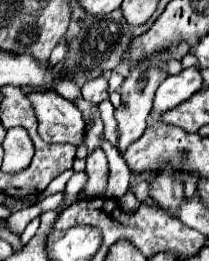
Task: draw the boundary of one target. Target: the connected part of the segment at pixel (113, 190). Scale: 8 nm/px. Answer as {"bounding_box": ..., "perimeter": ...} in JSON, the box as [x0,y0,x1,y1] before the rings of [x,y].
{"bounding_box":[103,141,131,199],"perimeter":[[[103,141],[103,151],[107,153],[109,159],[109,185],[107,185],[107,199],[119,199],[127,189],[129,189],[129,179],[131,179],[131,171],[125,163],[125,159],[121,157],[121,153],[109,143]]]}

